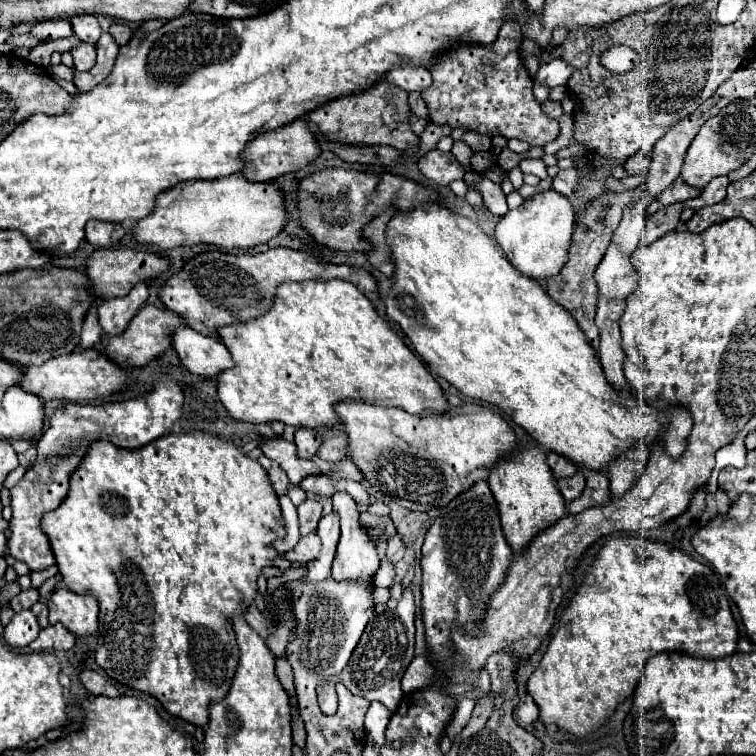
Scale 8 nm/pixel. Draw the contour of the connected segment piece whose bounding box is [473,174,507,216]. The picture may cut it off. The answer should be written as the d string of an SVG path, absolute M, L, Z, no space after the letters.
M481 174L481 180L479 180L477 184L473 184L473 188L475 188L477 192L481 192L481 196L483 196L483 200L485 200L485 206L487 206L493 214L505 216L505 212L507 212L507 202L505 202L503 190L501 190L497 184L493 184L485 174Z

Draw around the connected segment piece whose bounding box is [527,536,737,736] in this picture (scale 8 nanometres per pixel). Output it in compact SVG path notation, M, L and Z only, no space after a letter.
M613 536L597 552L591 572L565 608L547 652L527 680L527 692L539 706L539 720L585 736L597 730L639 684L645 664L657 652L685 652L697 658L719 658L737 650L737 624L719 574L689 554L639 536Z

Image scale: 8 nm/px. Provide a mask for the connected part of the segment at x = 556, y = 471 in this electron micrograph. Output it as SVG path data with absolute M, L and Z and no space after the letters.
M549 452L547 462L549 462L555 478L559 478L559 476L573 476L577 472L577 466L571 460L567 460L565 456L557 454L557 452Z

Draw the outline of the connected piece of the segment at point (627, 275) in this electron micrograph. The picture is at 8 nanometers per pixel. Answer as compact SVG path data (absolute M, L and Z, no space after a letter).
M619 244L607 248L595 274L599 296L603 298L629 298L637 286L637 272L631 266L631 256L627 256Z

